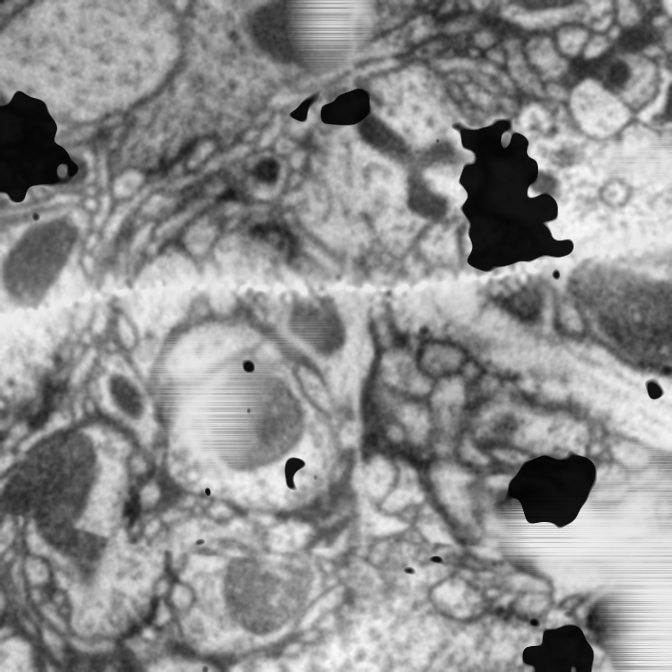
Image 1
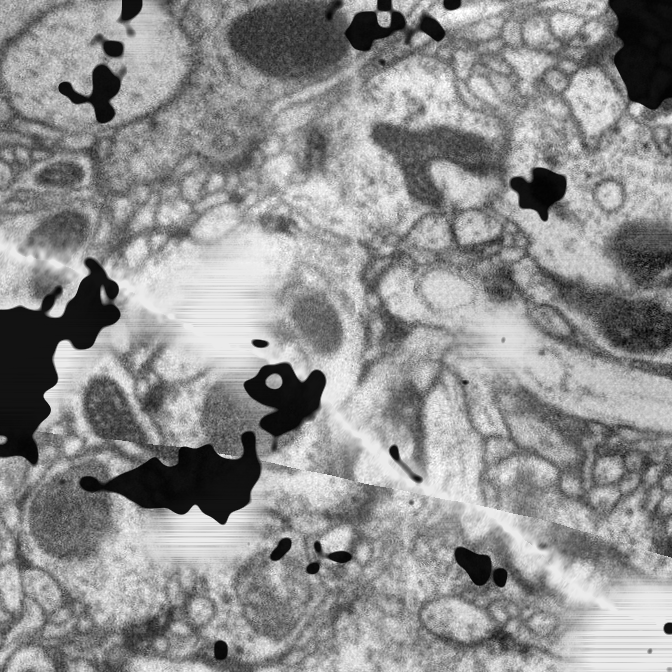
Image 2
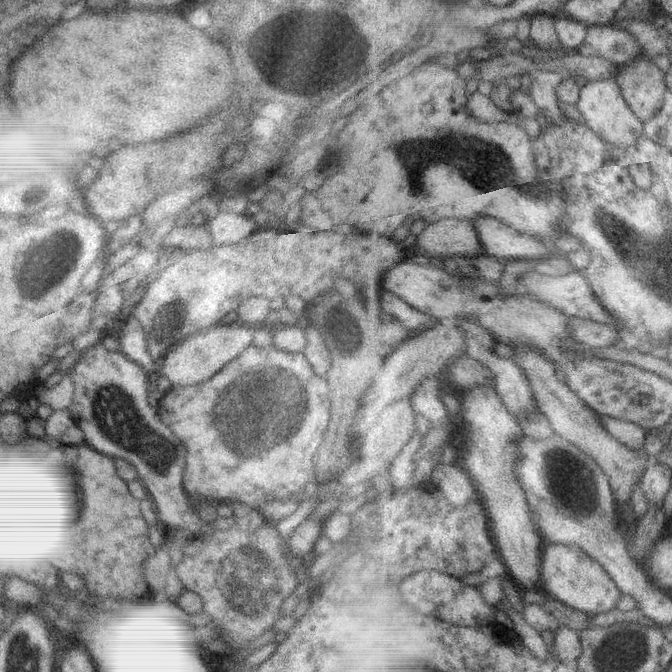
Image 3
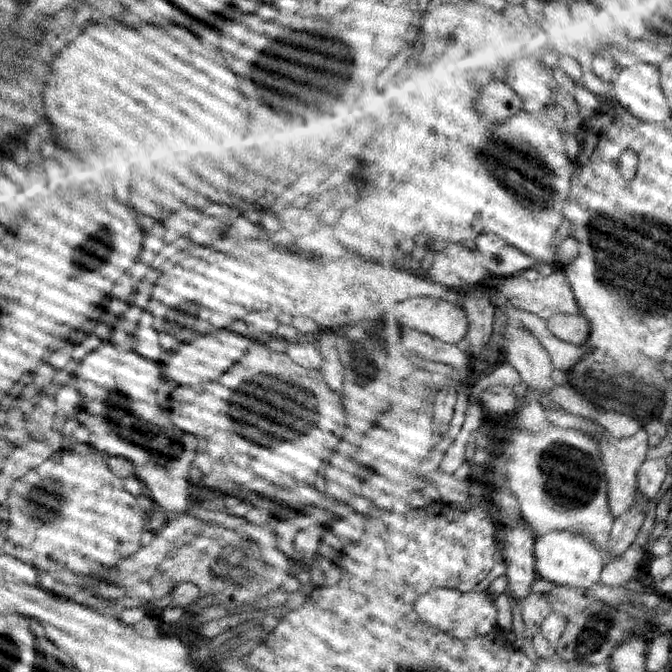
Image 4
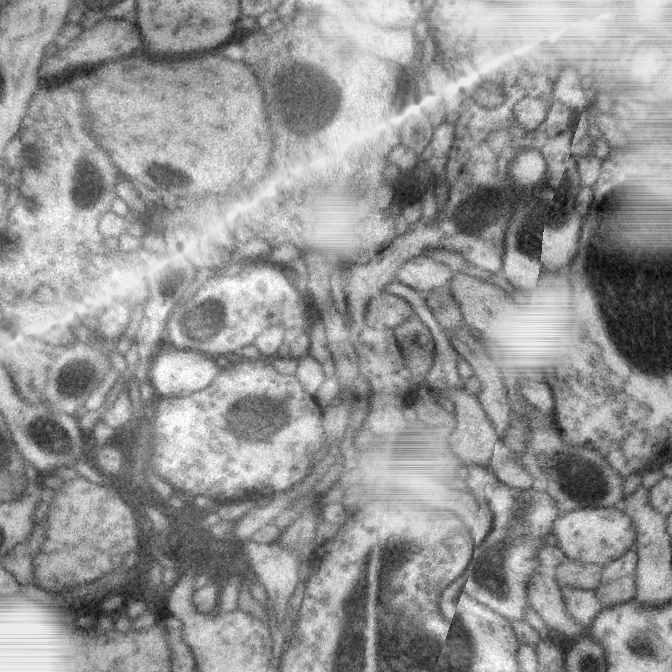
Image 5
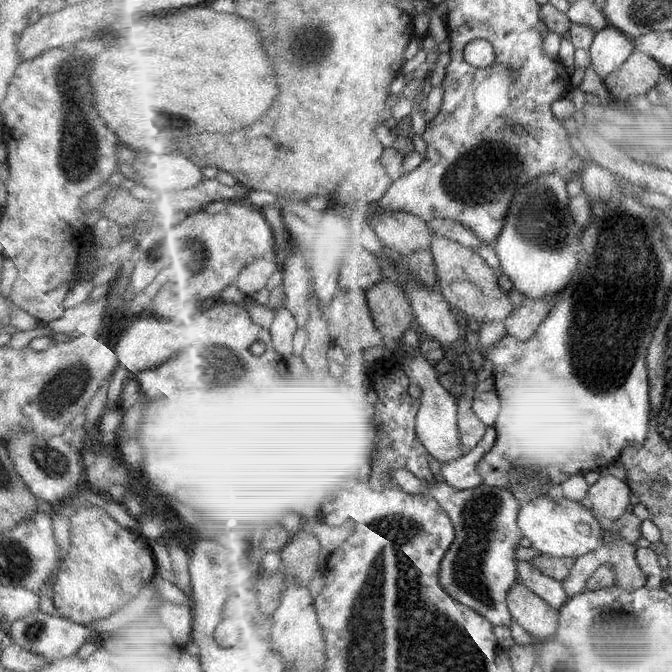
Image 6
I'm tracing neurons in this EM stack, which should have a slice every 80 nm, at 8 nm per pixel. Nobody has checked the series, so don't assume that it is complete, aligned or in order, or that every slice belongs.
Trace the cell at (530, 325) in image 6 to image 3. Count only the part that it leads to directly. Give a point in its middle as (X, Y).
(595, 334)

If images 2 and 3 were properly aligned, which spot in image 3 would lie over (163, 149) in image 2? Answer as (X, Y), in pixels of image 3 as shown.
(170, 164)

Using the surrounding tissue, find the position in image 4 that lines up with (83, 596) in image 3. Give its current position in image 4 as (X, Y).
(67, 602)

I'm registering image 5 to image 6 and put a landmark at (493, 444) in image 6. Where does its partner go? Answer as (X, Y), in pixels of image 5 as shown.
(551, 439)

